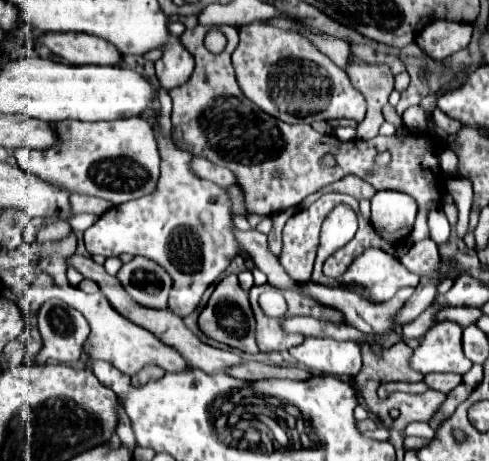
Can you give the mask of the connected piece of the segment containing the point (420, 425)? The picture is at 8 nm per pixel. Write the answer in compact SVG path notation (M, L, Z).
M417 422L417 424L409 424L407 428L405 428L405 434L409 434L409 436L423 436L423 438L433 438L433 430L431 430L431 426L427 424L427 422Z

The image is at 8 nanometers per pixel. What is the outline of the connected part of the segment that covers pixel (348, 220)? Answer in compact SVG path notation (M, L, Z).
M347 204L335 206L321 226L321 238L319 238L313 269L315 282L325 284L325 276L321 272L321 266L333 252L343 248L355 236L355 232L357 232L357 214L351 210L351 206L347 206Z

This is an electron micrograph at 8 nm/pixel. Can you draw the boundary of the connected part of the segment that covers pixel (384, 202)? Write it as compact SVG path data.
M377 192L371 198L371 224L387 240L405 240L417 216L417 202L401 192Z

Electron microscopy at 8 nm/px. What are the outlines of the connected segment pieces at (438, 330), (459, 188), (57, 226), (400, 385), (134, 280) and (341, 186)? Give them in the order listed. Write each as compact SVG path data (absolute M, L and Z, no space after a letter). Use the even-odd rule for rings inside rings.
M453 320L437 322L427 336L423 336L419 348L415 348L411 366L423 374L427 372L453 372L465 374L471 370L471 362L461 348L463 326Z
M452 178L446 181L448 191L458 208L456 231L463 238L468 232L469 214L473 202L473 188L468 178Z
M49 222L39 228L37 242L59 242L71 234L71 226L67 222Z
M389 382L385 384L385 394L381 398L387 398L393 392L425 392L429 386L421 382Z
M135 256L131 262L121 266L121 270L117 272L117 280L137 304L155 310L167 308L173 280L157 262Z
M349 174L349 176L343 176L341 180L325 186L321 192L341 192L341 194L349 194L349 196L353 196L357 200L361 200L361 198L367 198L369 200L375 194L375 188L371 188L359 176L351 176Z

